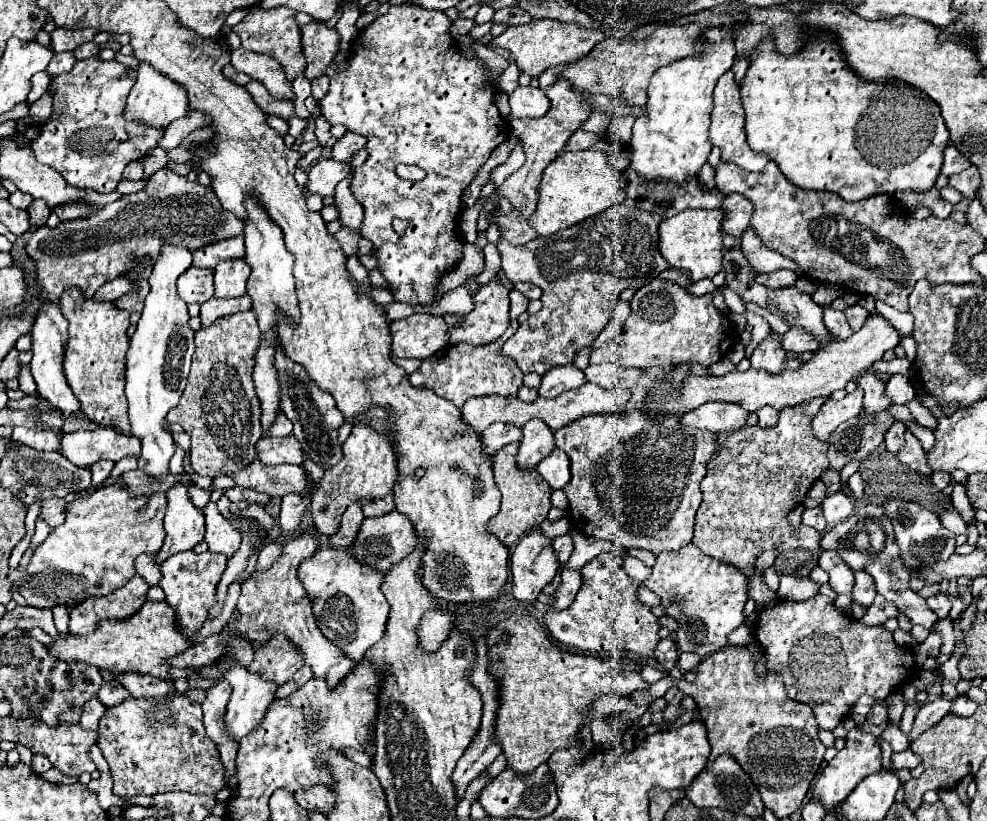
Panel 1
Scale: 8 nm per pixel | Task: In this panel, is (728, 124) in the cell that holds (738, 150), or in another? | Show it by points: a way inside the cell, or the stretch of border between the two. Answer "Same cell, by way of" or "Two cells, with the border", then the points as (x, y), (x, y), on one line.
Same cell, by way of (732, 137)

